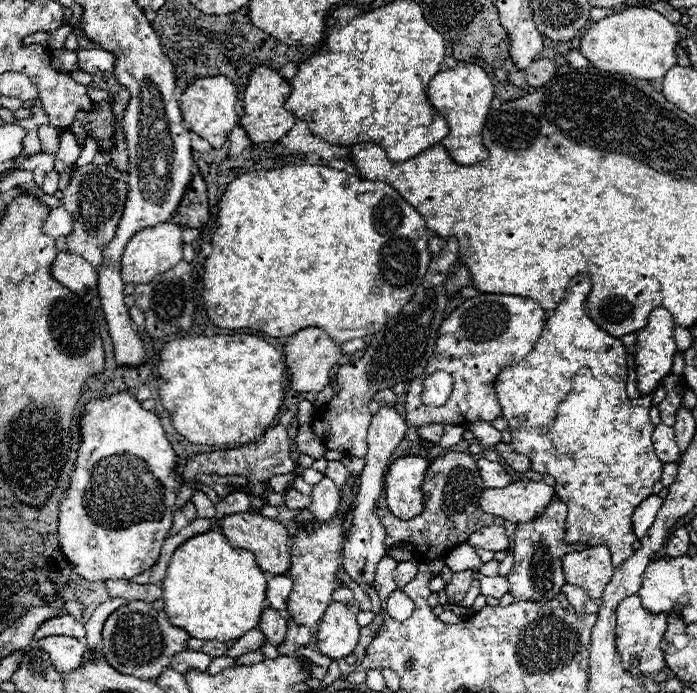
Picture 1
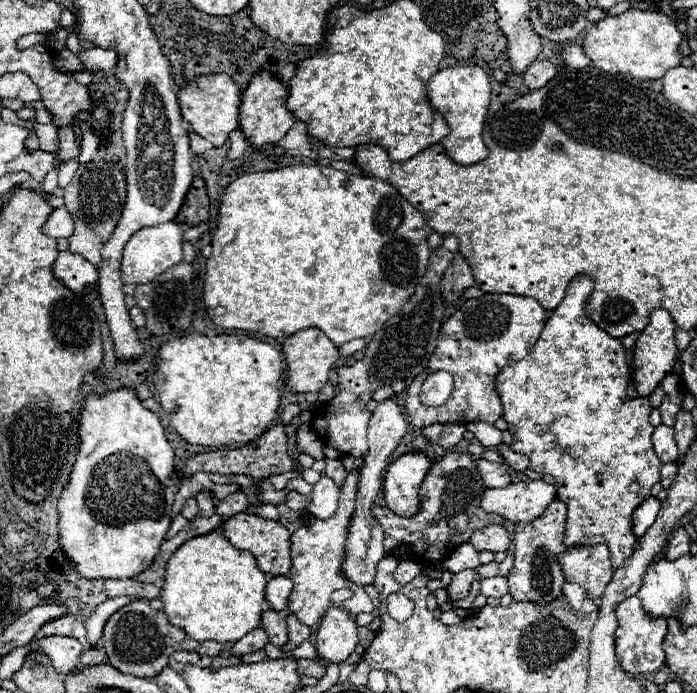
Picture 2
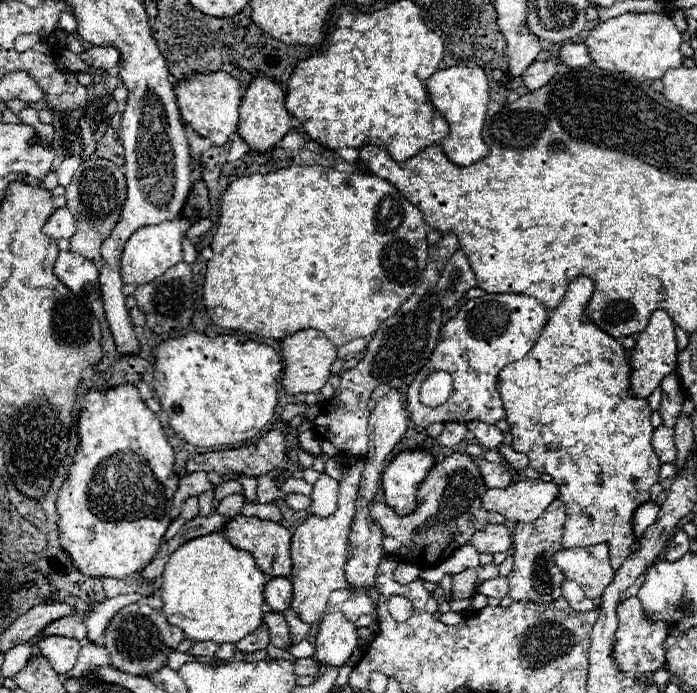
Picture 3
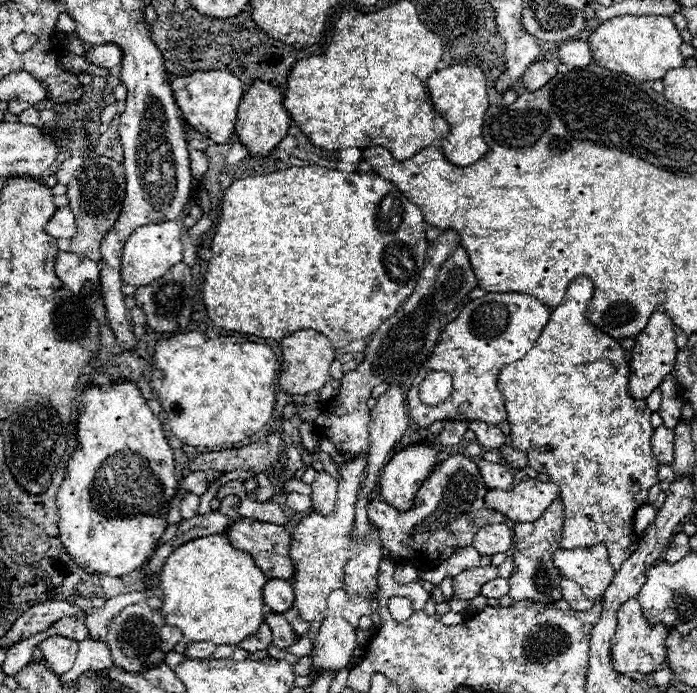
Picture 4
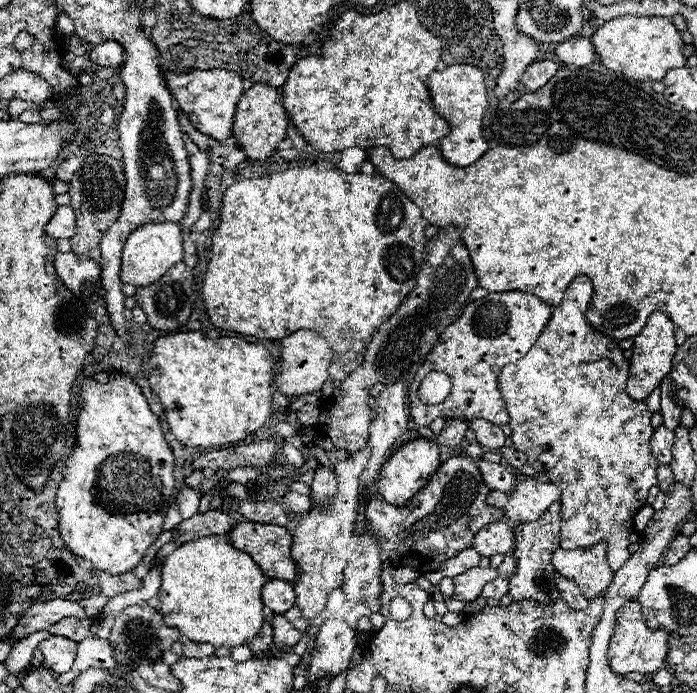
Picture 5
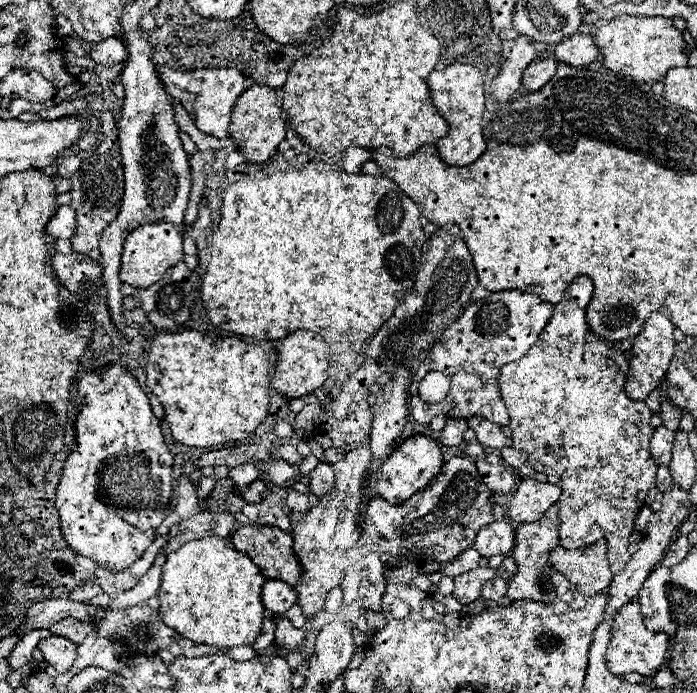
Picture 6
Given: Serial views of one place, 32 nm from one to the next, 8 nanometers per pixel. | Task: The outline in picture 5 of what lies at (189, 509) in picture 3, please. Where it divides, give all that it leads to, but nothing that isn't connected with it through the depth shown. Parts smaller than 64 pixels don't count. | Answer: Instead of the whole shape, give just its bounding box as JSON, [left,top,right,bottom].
[178,488,200,520]

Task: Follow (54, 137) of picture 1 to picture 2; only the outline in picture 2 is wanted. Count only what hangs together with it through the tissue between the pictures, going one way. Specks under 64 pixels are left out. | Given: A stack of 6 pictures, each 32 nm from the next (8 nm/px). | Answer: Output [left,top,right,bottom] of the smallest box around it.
[34,122,59,152]

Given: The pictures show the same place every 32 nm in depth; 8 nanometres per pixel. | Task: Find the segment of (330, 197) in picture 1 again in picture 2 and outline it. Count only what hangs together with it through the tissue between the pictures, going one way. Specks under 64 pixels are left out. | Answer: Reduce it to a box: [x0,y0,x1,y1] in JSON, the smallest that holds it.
[202,166,432,346]

